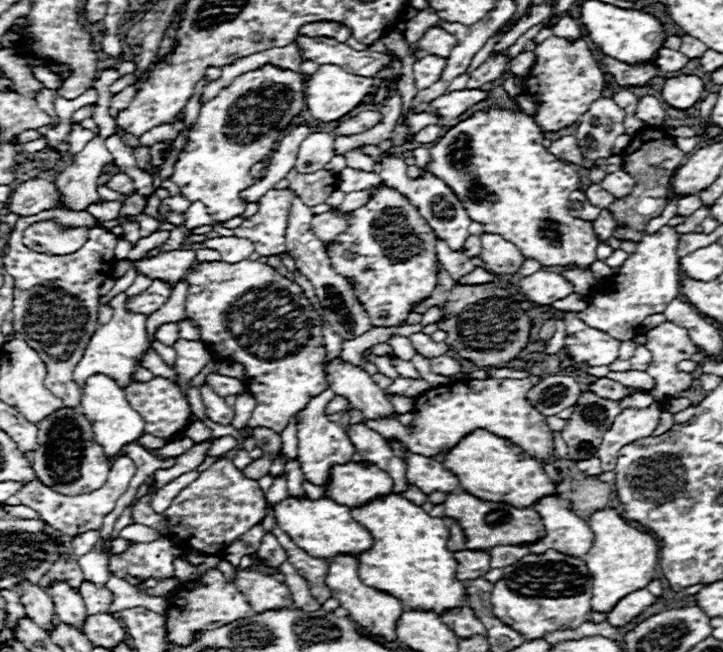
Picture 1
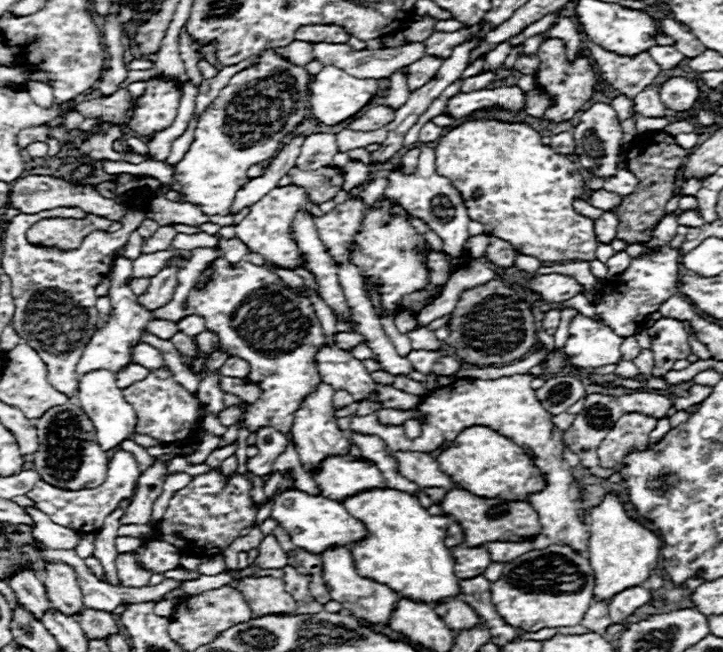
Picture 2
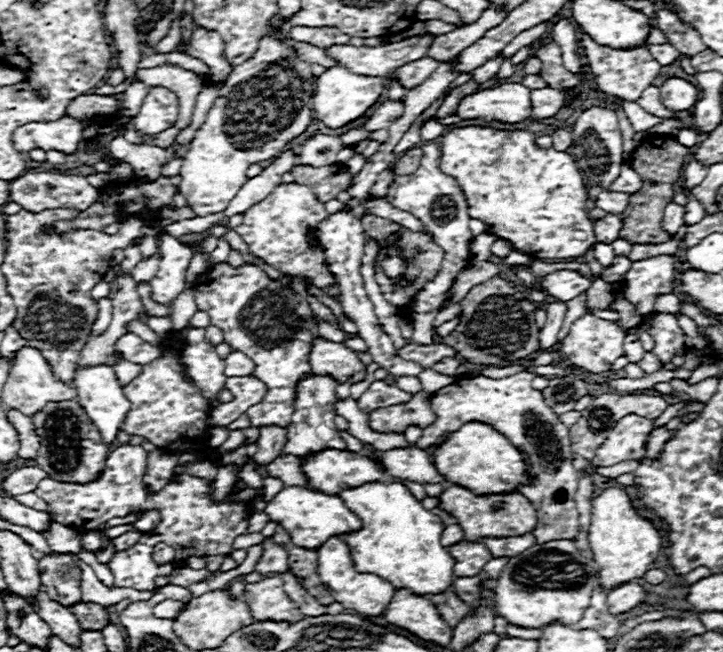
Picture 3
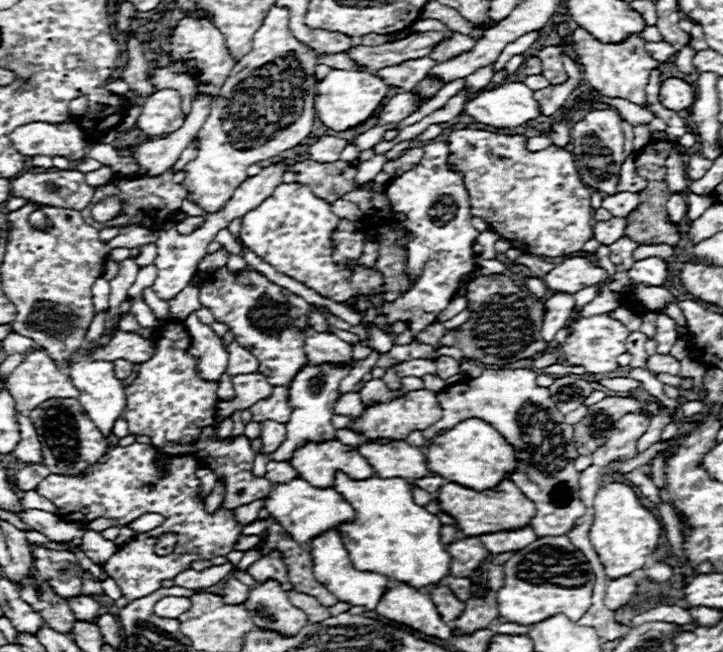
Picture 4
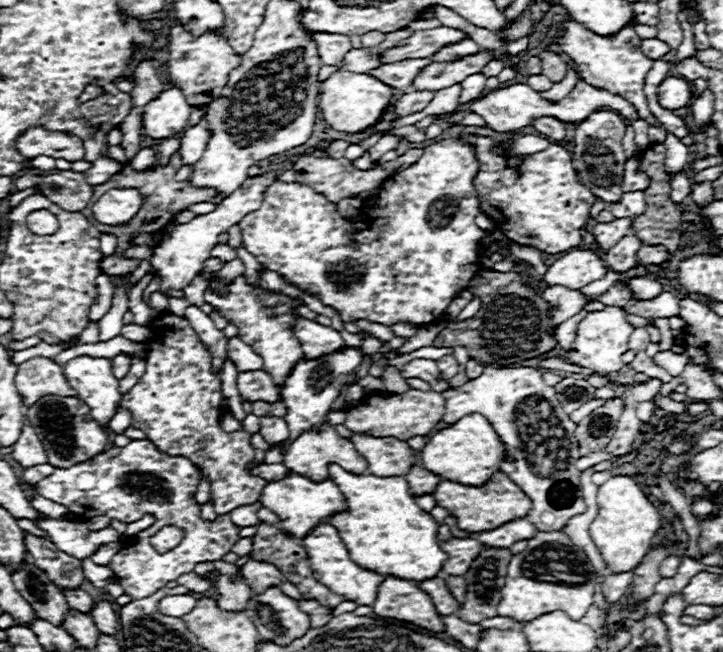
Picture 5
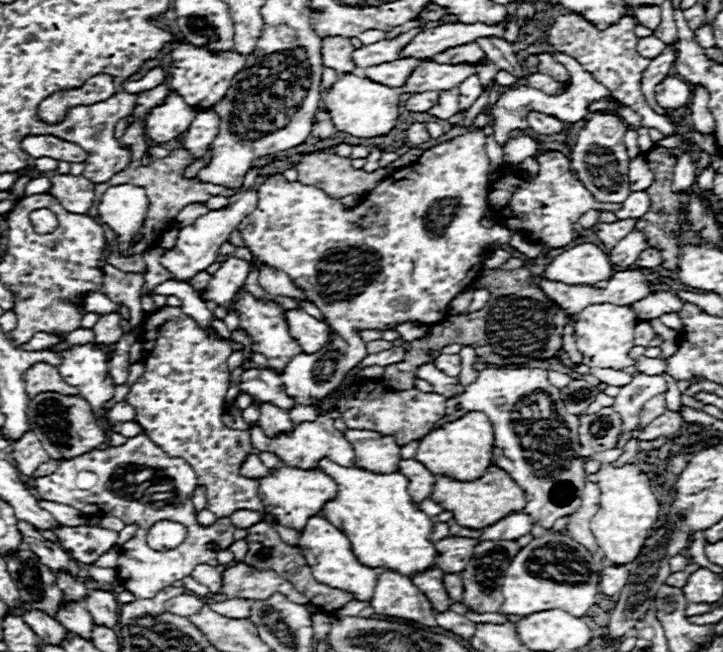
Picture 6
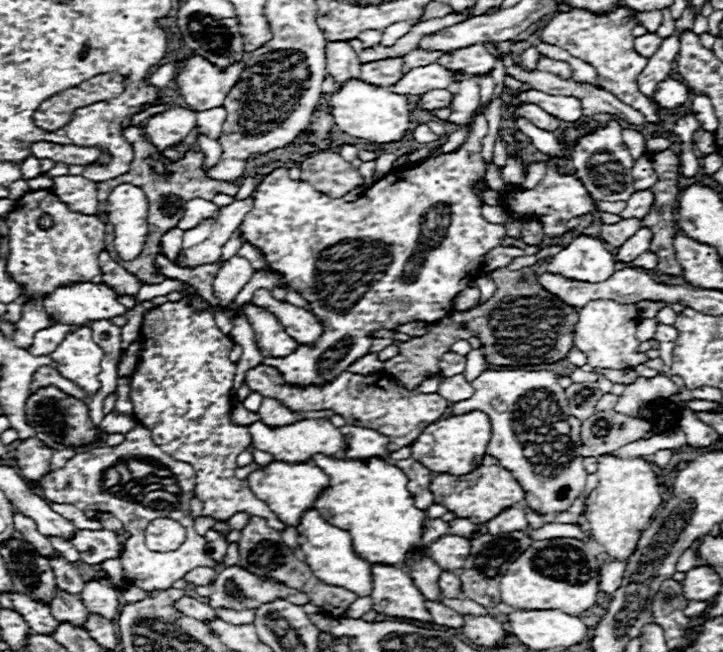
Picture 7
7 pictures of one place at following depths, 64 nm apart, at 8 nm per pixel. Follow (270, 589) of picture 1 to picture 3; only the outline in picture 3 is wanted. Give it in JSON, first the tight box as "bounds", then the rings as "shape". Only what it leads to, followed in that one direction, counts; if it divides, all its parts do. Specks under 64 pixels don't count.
{"bounds":[244,576,304,622],"shape":[[[280,576],[262,578],[256,584],[246,584],[244,602],[248,604],[256,622],[298,622],[298,618],[304,618],[298,606],[286,596],[282,586],[284,580]]]}

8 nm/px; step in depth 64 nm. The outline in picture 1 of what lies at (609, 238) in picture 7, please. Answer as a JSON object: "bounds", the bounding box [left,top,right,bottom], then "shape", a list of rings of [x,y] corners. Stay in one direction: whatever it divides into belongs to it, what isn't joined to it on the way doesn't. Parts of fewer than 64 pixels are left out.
{"bounds":[592,210,618,242],"shape":[[[602,210],[600,216],[592,222],[592,226],[594,226],[594,232],[598,234],[598,238],[600,238],[602,242],[606,242],[608,238],[612,238],[614,228],[616,228],[618,224],[614,222],[614,216],[610,214],[610,210]]]}

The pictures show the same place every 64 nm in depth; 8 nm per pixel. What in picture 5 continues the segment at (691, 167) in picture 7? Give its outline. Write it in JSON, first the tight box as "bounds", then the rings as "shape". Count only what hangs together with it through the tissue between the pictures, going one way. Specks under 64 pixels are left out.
{"bounds":[670,172,692,204],"shape":[[[680,172],[672,178],[672,186],[670,186],[670,198],[678,204],[682,204],[682,200],[690,194],[692,188],[692,176],[690,172]]]}

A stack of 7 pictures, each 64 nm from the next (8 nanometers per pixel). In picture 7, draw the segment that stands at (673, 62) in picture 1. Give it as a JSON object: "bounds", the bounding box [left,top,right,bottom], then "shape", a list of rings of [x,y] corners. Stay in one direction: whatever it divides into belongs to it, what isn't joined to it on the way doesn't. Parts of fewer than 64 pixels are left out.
{"bounds":[634,34,662,56],"shape":[[[644,34],[644,36],[638,36],[638,38],[634,38],[634,48],[636,48],[636,52],[638,54],[642,54],[642,56],[650,56],[650,54],[654,54],[656,50],[658,50],[658,46],[660,46],[660,42],[662,42],[662,38],[658,38],[658,34]]]}

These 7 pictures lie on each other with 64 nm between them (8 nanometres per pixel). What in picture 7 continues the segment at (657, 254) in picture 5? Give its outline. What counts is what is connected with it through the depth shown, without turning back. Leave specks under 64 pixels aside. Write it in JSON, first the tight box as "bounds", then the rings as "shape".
{"bounds":[632,252,658,270],"shape":[[[644,252],[644,254],[640,254],[640,256],[632,262],[632,266],[646,268],[646,270],[654,270],[656,264],[658,264],[658,258],[656,258],[652,252]]]}

